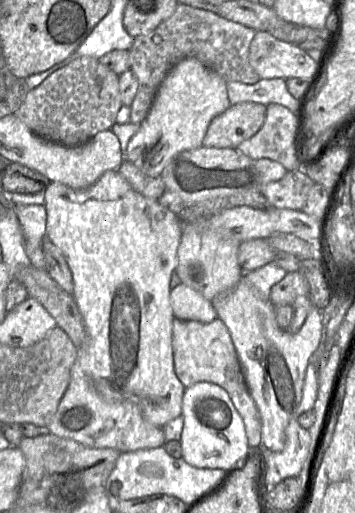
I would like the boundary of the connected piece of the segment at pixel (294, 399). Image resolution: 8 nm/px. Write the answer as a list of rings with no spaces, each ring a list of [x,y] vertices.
[[[242,278],[235,288],[219,293],[212,299],[212,304],[229,330],[234,344],[246,386],[253,398],[261,419],[261,445],[274,452],[282,451],[286,442],[285,429],[292,419],[302,399],[306,370],[311,356],[318,348],[322,336],[322,311],[313,307],[297,333],[282,330],[276,321],[276,307],[269,298],[262,298],[258,292]]]

